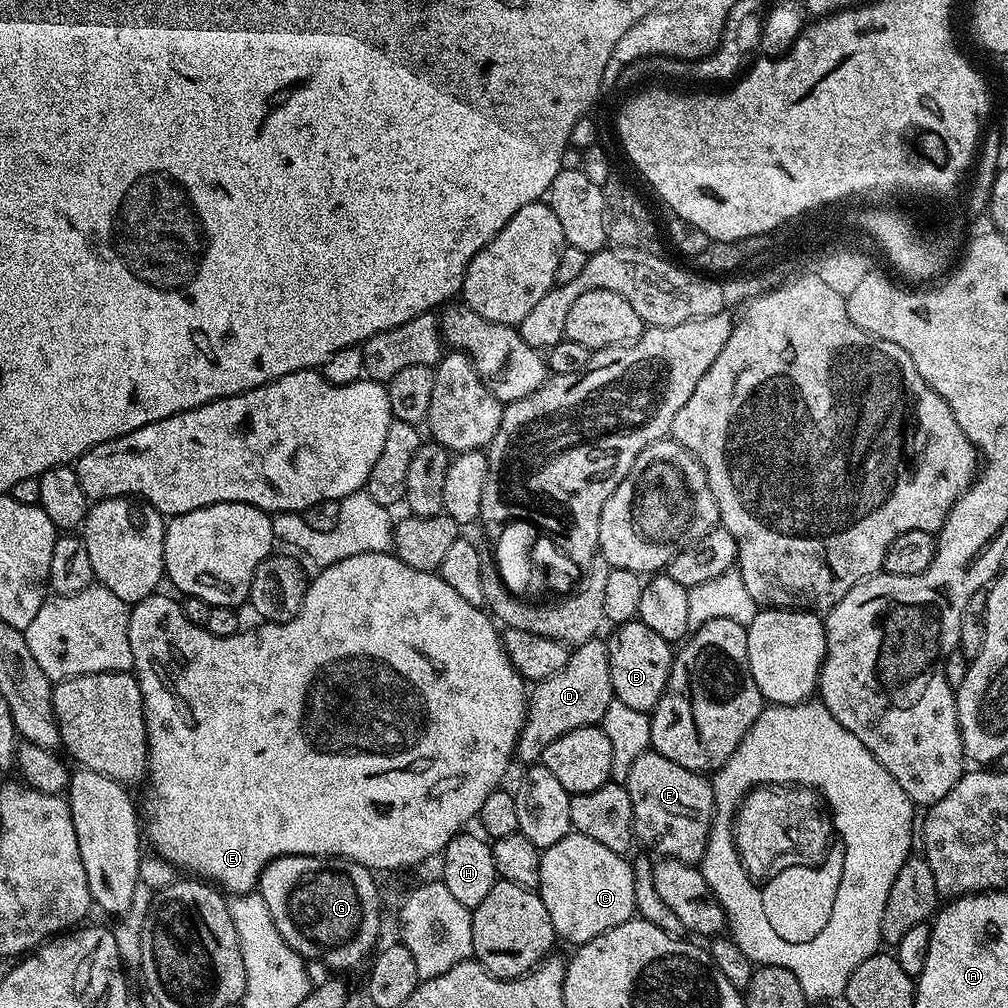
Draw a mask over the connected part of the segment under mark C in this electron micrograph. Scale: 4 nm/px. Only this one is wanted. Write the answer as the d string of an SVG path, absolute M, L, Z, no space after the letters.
M574 831L562 838L562 842L554 842L554 846L541 851L538 891L546 906L546 914L550 914L550 922L554 922L554 930L561 941L569 940L572 946L579 946L633 919L636 910L634 874L632 864L624 860L627 859L621 853L606 850L606 846L594 842L594 838L586 838L586 834Z

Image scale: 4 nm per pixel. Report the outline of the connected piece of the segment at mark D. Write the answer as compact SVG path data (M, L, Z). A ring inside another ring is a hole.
M597 638L575 645L569 651L566 666L562 666L558 674L550 674L550 678L539 681L533 688L536 689L531 689L528 697L528 712L524 715L524 725L516 743L515 759L521 760L524 766L537 763L542 750L546 750L554 738L562 738L562 734L570 734L570 730L601 723L614 699L607 643Z

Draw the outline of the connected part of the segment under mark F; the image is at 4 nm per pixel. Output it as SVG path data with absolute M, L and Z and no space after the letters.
M655 750L634 758L626 783L632 807L632 830L637 841L653 848L660 858L699 865L706 850L716 803L712 781L705 773L691 772Z

